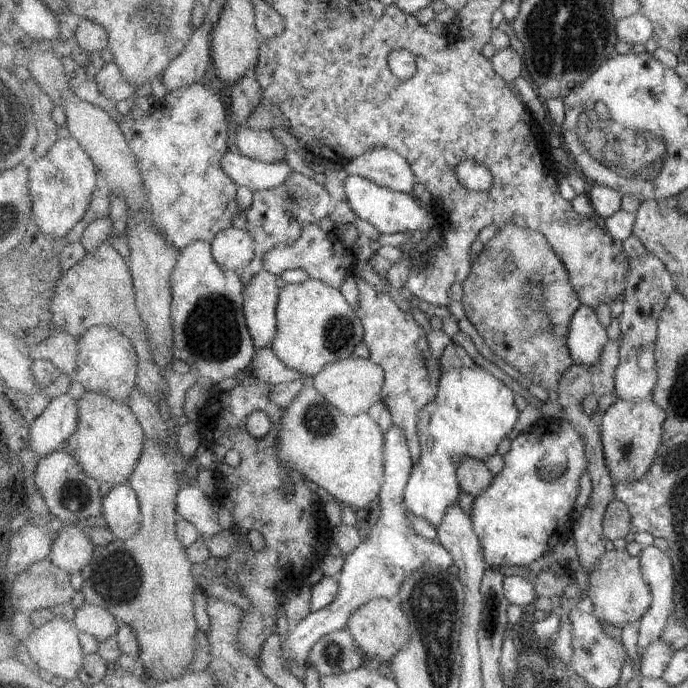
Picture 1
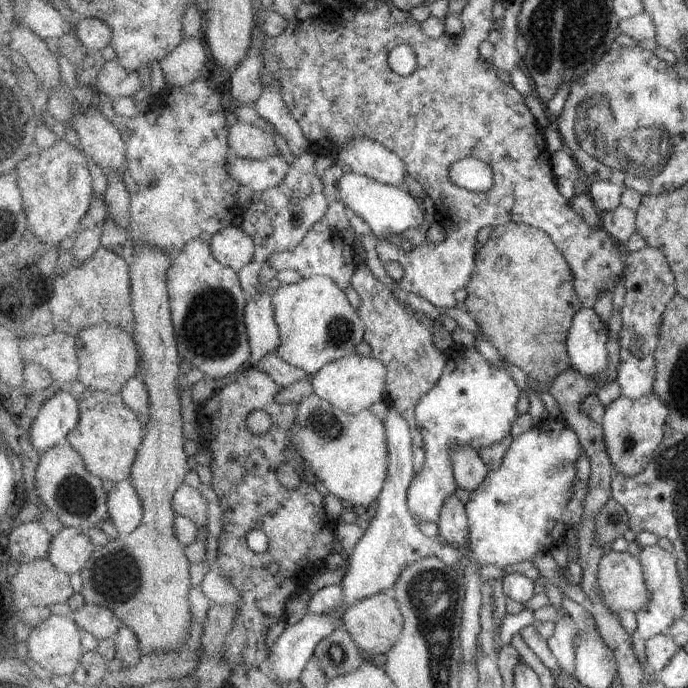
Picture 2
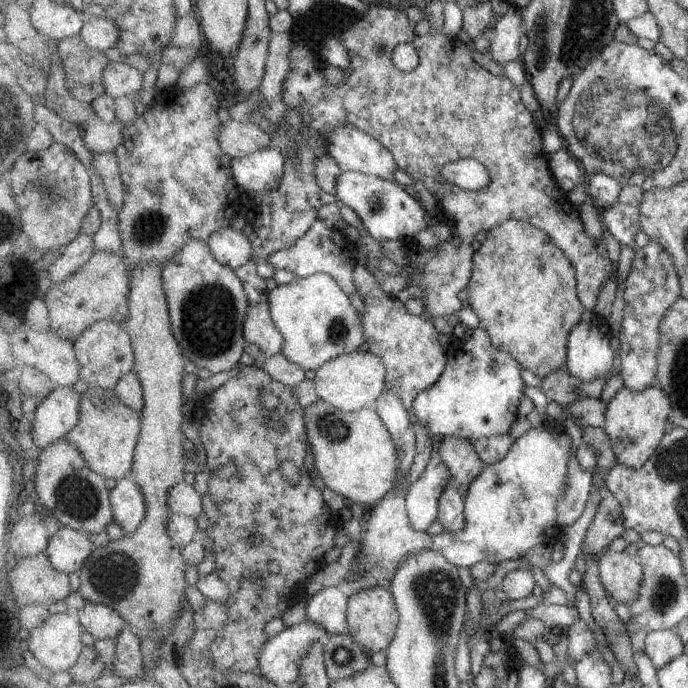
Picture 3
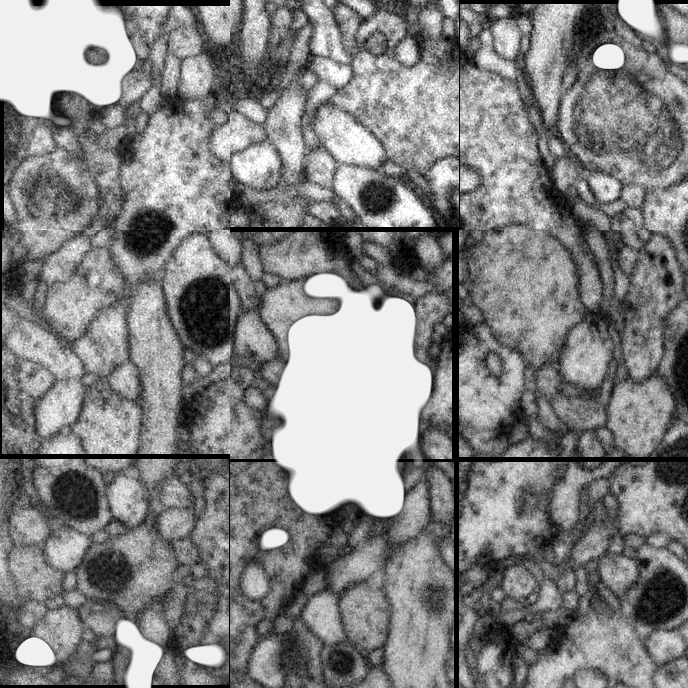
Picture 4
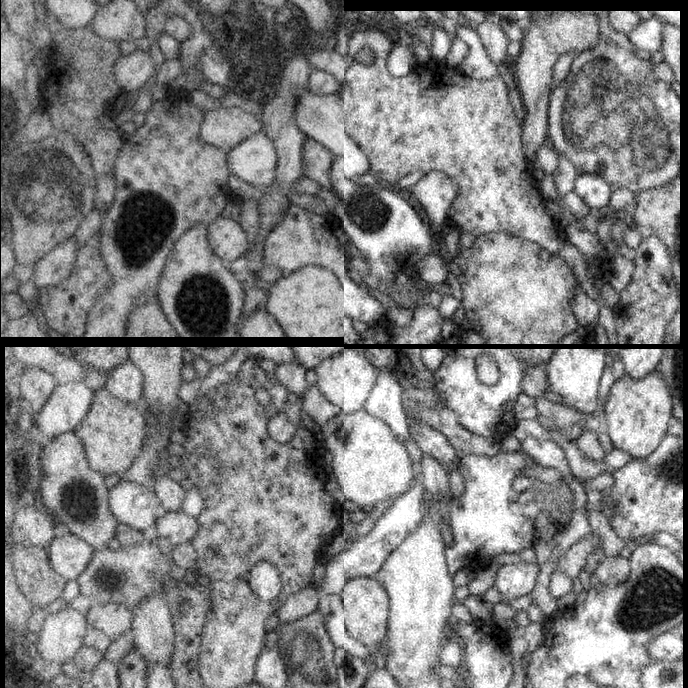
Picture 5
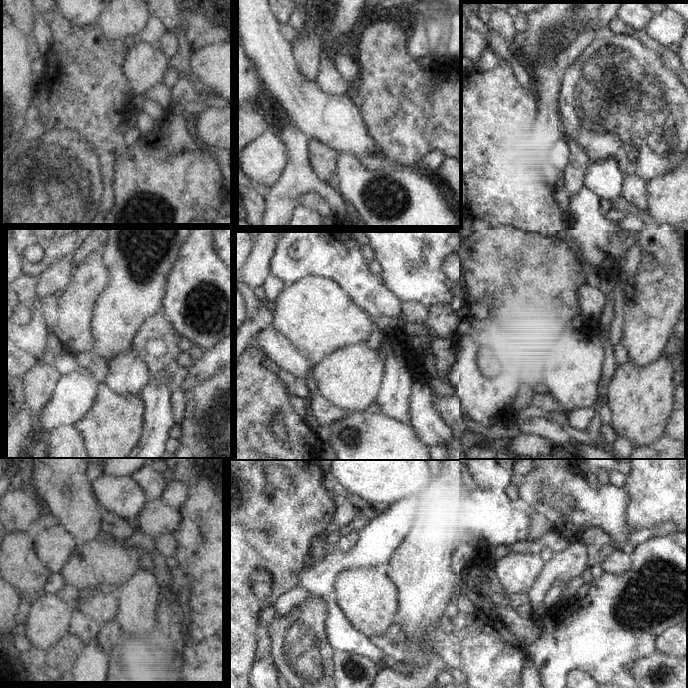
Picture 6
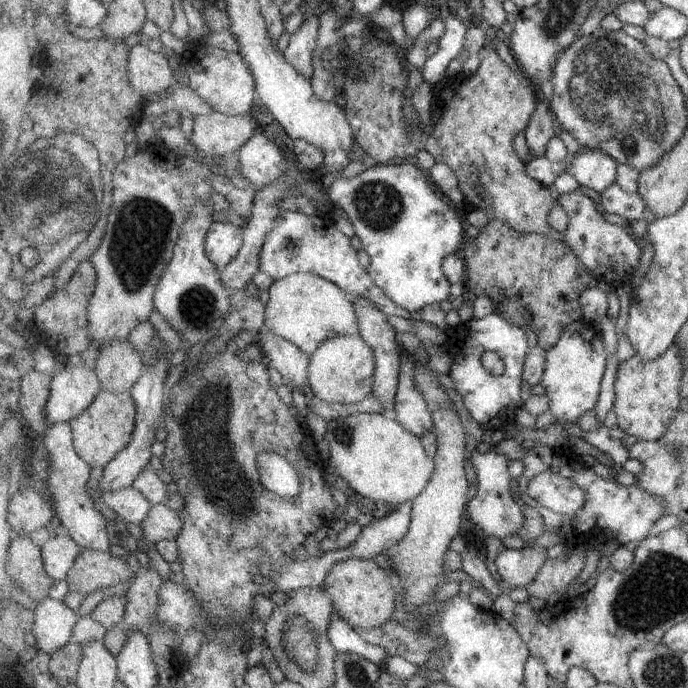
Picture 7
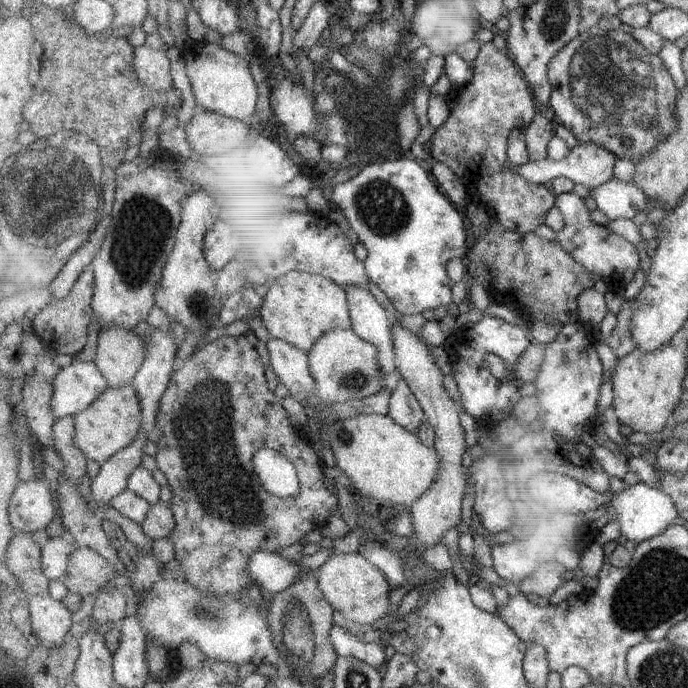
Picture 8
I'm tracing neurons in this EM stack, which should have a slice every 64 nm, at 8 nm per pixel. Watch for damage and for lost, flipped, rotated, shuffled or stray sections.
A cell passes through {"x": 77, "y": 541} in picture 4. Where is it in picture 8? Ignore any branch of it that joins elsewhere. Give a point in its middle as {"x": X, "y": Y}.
{"x": 56, "y": 553}

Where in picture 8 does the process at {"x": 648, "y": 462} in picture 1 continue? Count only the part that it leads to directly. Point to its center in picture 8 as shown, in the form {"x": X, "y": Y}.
{"x": 648, "y": 386}

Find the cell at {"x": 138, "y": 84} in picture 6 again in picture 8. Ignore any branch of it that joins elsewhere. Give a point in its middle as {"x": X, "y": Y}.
{"x": 154, "y": 67}

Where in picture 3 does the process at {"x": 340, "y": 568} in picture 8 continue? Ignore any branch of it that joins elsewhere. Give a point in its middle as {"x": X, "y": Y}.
{"x": 373, "y": 617}

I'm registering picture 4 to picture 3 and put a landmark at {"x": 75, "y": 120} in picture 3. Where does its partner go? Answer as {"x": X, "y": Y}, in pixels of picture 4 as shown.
{"x": 78, "y": 126}

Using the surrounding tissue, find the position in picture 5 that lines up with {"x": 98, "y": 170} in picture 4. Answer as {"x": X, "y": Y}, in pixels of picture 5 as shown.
{"x": 95, "y": 157}

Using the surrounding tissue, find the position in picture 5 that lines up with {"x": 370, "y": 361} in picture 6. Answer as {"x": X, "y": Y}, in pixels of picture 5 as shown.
{"x": 357, "y": 363}

